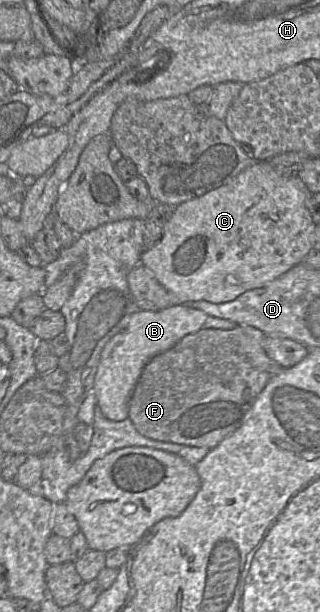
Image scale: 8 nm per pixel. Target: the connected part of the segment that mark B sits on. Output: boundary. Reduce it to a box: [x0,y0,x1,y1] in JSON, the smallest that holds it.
[93,304,208,421]

